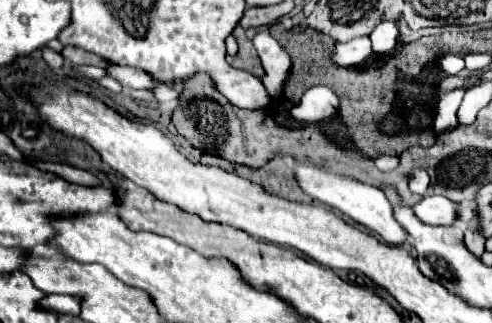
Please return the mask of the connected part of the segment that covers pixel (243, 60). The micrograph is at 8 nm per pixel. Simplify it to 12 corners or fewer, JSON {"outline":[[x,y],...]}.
{"outline":[[236,27],[240,51],[228,57],[232,67],[262,77],[258,53],[242,27]]}

